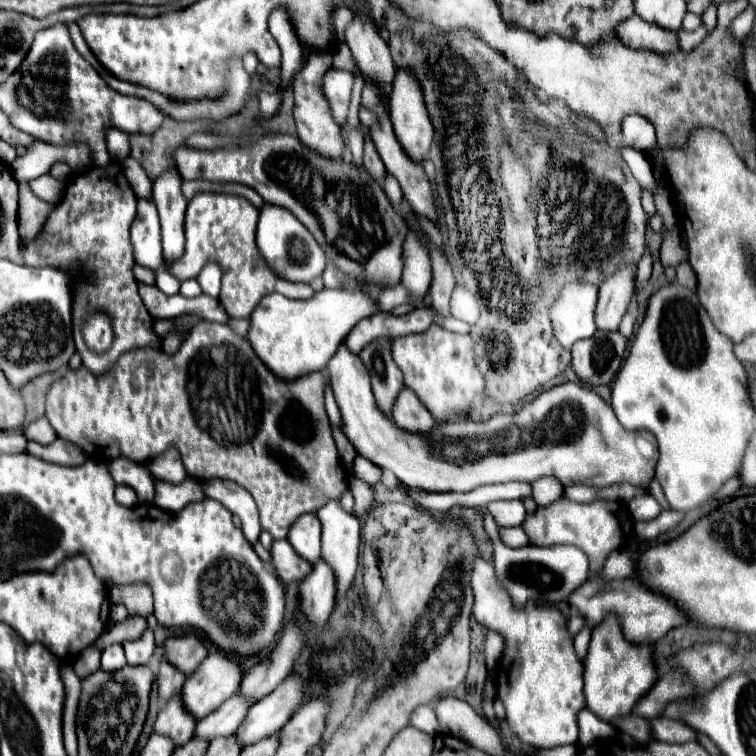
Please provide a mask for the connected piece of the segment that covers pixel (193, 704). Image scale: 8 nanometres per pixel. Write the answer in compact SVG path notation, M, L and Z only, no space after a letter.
M210 654L200 668L186 678L182 688L184 708L198 720L218 710L224 700L236 694L242 680L240 668L222 654Z

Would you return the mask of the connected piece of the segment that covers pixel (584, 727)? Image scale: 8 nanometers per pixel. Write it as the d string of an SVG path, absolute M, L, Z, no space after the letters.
M582 708L578 712L578 728L580 728L578 744L582 748L592 746L599 739L615 738L618 734L612 724L598 719L588 708Z

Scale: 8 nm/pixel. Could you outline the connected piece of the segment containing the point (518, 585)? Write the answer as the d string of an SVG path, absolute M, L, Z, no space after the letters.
M500 540L494 542L494 572L498 582L508 590L514 606L522 608L530 600L542 600L544 604L556 604L566 600L568 592L576 590L588 578L589 561L576 546L522 546L510 548Z

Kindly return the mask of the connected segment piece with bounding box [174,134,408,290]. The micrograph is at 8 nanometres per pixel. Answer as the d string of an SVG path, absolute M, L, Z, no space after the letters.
M288 134L264 136L246 148L201 150L180 146L174 152L174 162L184 180L200 178L212 182L238 182L254 188L266 204L276 204L290 210L312 232L316 242L320 242L328 260L364 290L388 288L400 282L402 242L408 232L408 226L388 202L380 184L376 184L376 180L372 180L366 172L356 170L352 164L328 164L326 160L320 160L320 156L316 156L314 152L308 152L308 148L304 148L296 136Z

